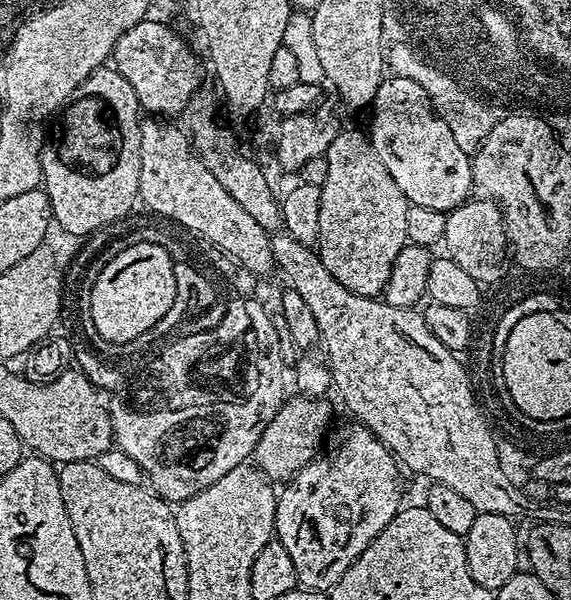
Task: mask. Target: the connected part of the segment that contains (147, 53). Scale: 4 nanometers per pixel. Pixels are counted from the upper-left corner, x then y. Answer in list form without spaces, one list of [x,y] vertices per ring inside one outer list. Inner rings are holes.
[[[144,20],[133,24],[117,40],[113,51],[113,66],[125,80],[129,80],[133,92],[137,92],[140,107],[151,116],[175,116],[191,102],[199,90],[203,74],[199,71],[199,58],[191,46],[171,26],[163,22]]]

